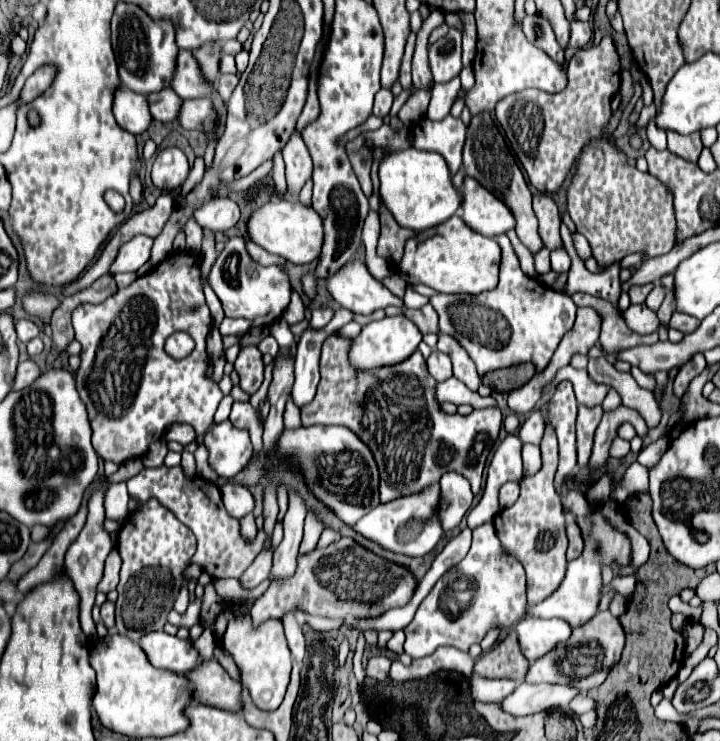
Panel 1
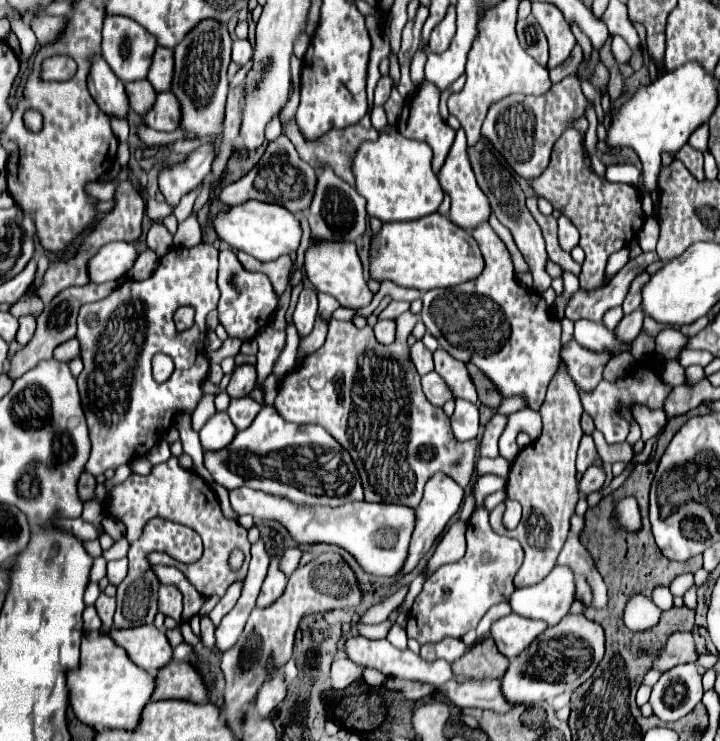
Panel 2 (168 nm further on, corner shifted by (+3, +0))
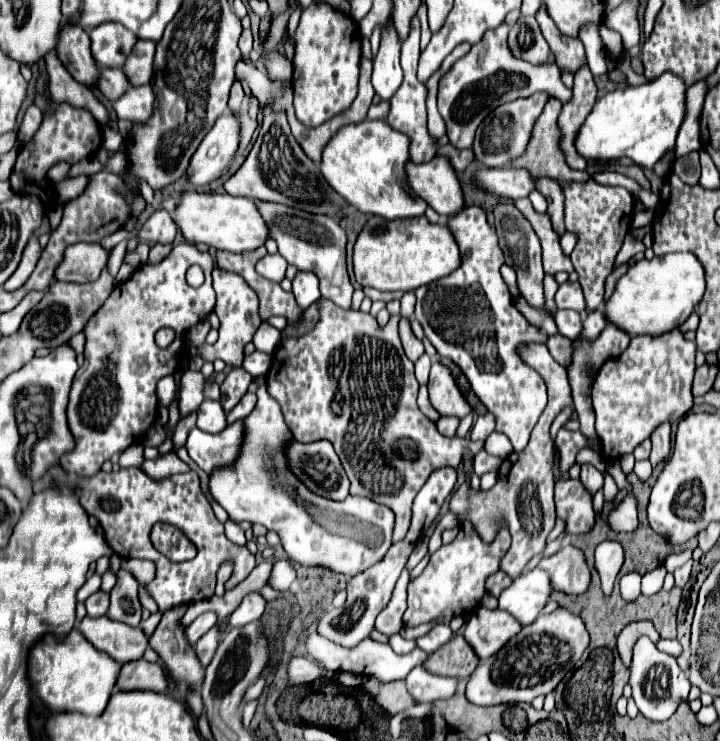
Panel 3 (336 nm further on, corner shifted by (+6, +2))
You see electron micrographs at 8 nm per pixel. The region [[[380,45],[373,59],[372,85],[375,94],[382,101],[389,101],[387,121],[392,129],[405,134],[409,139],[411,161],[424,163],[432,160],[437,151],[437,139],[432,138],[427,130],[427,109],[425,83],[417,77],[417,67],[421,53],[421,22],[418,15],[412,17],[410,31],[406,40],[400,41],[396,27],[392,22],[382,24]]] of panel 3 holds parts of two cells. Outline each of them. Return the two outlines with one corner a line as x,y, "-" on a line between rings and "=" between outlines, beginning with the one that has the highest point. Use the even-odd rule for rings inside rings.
418,15
412,17
410,31
406,40
401,41
401,68
403,71
403,82
389,100
389,111
387,121
392,129
405,134
409,139
409,151
411,161
424,163
432,160
437,151
437,139
432,138
427,130
427,109
425,97
425,83
420,82
417,77
417,67
421,53
421,22
=
392,22
382,24
380,45
373,59
372,85
382,101
389,101
403,82
401,41

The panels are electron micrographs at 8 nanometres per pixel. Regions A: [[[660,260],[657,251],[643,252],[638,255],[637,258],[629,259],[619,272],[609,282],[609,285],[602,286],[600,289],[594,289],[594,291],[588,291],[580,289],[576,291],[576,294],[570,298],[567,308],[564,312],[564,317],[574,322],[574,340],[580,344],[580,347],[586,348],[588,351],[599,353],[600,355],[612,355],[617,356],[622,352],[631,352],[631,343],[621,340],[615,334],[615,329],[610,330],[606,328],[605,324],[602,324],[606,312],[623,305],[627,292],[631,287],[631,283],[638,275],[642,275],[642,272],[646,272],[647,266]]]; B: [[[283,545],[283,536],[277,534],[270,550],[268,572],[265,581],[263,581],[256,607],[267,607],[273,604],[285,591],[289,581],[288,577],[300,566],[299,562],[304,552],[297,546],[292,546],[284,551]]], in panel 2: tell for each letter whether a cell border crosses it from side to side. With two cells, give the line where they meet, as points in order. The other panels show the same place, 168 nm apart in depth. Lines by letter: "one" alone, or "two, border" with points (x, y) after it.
A: two, border (575, 323), (579, 319), (588, 319), (601, 323)
B: two, border (284, 551), (280, 559), (280, 567), (288, 576)

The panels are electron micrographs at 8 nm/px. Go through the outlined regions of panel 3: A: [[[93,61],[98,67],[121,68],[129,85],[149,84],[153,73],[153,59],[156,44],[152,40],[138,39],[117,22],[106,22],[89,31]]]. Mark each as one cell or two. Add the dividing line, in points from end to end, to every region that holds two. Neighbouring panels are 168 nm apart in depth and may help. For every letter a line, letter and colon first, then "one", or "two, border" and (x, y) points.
A: two, border (139, 39), (127, 53), (121, 68)

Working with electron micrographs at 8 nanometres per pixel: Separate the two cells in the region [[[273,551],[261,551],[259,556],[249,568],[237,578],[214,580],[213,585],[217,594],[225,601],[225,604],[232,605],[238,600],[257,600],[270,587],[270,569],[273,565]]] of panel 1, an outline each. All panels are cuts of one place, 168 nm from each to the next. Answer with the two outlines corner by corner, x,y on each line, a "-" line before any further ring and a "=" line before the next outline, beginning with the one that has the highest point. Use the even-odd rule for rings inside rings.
271,547
270,550
261,551
259,556
256,556
256,559
249,568
240,576
240,584
242,588
246,590
252,590
260,585
260,583
269,579
270,569
273,565
273,551
274,547
=
227,578
222,580
214,580
213,585
217,594
225,601
225,604
232,605
238,600
250,600
254,598
257,600
266,590
270,587
271,581
269,579
258,584
256,588
252,590
246,590
242,588
240,580
237,578

